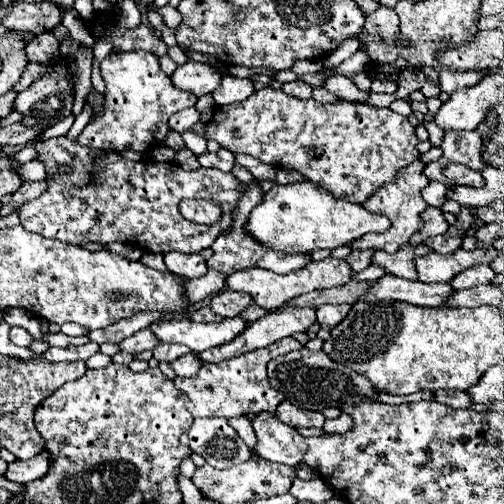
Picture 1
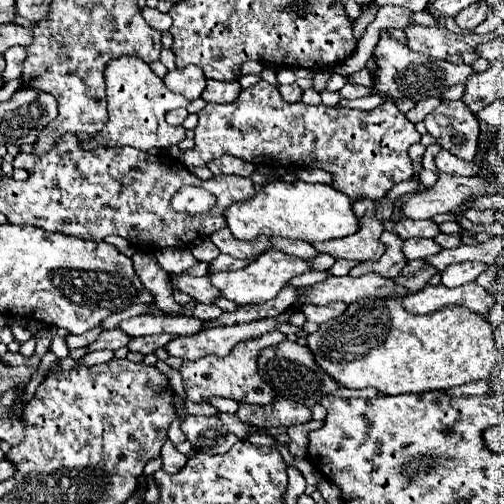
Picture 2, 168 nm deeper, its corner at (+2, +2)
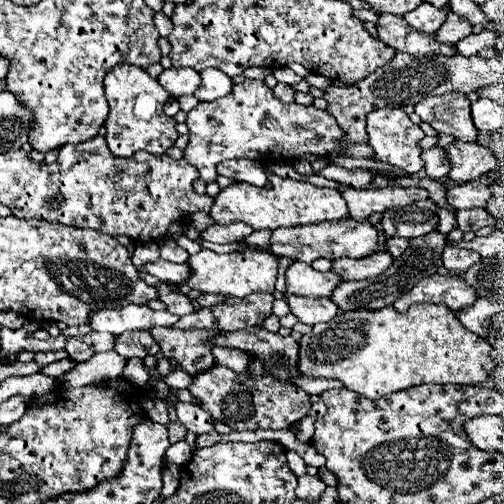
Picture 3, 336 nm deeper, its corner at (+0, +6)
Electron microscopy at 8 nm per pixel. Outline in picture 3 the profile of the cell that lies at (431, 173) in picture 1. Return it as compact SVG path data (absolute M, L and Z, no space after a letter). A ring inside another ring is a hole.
M452 142L446 148L446 160L450 162L450 178L456 182L478 180L482 174L500 166L500 160L478 142Z

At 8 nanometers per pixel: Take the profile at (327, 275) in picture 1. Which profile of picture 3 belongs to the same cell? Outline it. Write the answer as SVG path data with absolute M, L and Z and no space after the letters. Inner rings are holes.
M202 248L196 256L190 256L188 260L192 268L192 278L188 280L188 286L194 290L210 292L210 294L222 294L222 296L236 296L244 298L252 292L274 292L276 274L278 274L278 256L272 252L256 252L246 250L244 254L216 254L212 250Z

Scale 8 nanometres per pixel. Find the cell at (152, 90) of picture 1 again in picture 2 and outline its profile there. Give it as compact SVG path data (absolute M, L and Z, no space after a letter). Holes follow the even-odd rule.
M122 56L122 58L114 58L114 62L110 62L106 66L106 94L108 94L108 114L110 120L106 124L106 128L94 136L92 144L100 144L100 146L134 146L138 150L152 150L152 148L170 148L176 146L180 140L184 140L184 128L182 126L170 126L164 120L164 114L174 110L174 108L186 108L190 104L190 100L182 98L180 94L170 92L162 78L158 78L150 66L138 58L130 58L130 56Z

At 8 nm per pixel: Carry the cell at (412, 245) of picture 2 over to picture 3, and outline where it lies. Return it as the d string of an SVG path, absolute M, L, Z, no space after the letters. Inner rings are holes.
M388 238L388 252L392 258L400 258L400 254L410 246L408 238Z

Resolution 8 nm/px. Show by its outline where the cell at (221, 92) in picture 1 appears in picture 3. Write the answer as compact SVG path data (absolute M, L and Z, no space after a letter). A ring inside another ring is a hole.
M208 68L202 72L202 84L194 96L198 100L218 100L222 96L228 96L232 92L232 86L234 82L222 70Z

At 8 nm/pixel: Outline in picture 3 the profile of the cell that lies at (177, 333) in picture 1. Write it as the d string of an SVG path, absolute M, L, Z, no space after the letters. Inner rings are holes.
M128 304L124 308L116 310L98 310L90 316L90 326L100 332L110 332L114 336L120 336L122 332L129 330L150 330L154 326L174 326L178 322L178 316L170 314L168 310L156 312L148 306L134 306Z

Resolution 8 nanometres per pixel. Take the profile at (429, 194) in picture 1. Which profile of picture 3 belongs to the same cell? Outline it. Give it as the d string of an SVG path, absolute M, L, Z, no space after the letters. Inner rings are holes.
M430 148L426 152L422 152L422 158L424 158L424 170L428 174L428 178L432 180L442 180L448 176L450 172L450 166L448 162L444 160L444 150L442 148Z

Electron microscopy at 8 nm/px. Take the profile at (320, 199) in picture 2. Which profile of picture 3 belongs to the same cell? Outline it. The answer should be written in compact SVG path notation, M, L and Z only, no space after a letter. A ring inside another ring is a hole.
M263 165L270 183L270 188L266 186L252 186L246 182L236 182L216 196L216 202L210 210L210 216L218 224L232 224L232 222L246 222L254 230L276 230L282 226L302 226L302 224L318 224L318 222L334 222L342 220L348 216L348 206L346 200L338 190L332 188L318 188L310 182L298 182L298 180L288 180L280 178L268 172Z

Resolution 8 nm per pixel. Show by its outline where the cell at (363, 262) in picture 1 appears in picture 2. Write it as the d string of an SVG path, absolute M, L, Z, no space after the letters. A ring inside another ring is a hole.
M336 260L334 262L334 266L332 268L328 268L328 272L332 274L332 276L344 276L344 274L348 274L350 272L350 268L352 266L356 266L356 262L354 260Z

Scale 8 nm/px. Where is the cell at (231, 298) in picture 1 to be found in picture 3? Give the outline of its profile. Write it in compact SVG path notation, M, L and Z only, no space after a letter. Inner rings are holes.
M162 258L148 264L146 270L150 274L154 274L158 280L166 280L166 282L172 282L172 284L184 284L192 276L192 270L190 270L188 264L172 264L172 262L166 262Z

